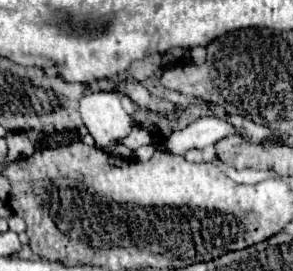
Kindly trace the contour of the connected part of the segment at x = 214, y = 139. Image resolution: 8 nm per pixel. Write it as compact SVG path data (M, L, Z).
M198 117L186 129L174 131L166 139L166 149L174 155L184 155L188 149L204 149L208 145L218 143L222 137L230 137L238 133L228 119L220 117Z

